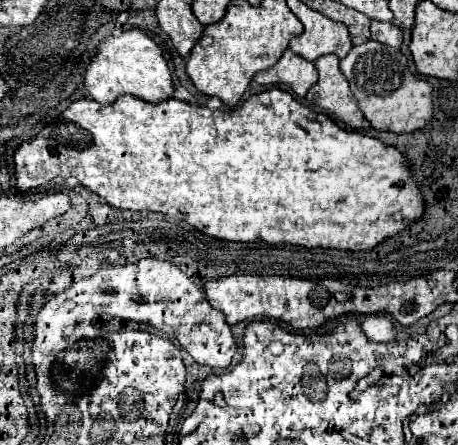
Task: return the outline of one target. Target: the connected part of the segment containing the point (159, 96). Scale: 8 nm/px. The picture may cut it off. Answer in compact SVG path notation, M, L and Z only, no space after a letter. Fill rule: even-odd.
M125 29L119 37L105 37L91 57L85 71L85 89L87 95L101 105L113 103L119 95L135 95L143 101L163 101L173 95L171 71L163 57L163 51L155 45L151 37L147 37L141 29Z

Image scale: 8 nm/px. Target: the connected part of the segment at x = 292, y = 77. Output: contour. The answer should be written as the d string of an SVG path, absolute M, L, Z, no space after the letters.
M287 49L281 55L281 59L275 63L275 67L269 67L267 71L259 71L255 75L255 81L259 85L281 85L297 93L299 97L305 97L311 83L317 81L317 69L311 61Z

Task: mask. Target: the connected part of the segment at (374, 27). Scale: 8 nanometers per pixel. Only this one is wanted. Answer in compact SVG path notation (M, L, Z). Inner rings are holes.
M371 21L371 39L373 41L379 41L383 45L389 45L389 47L399 49L399 45L403 41L403 35L401 35L401 29L395 27L393 23Z

